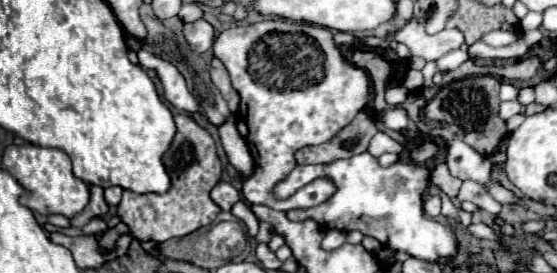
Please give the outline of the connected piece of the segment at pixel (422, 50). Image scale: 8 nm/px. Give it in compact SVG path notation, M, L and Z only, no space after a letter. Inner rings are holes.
M422 19L410 21L402 31L388 33L388 39L396 39L400 43L406 43L412 55L424 57L426 61L436 61L448 51L460 49L466 41L460 29L442 29L436 35L428 35L424 31Z

